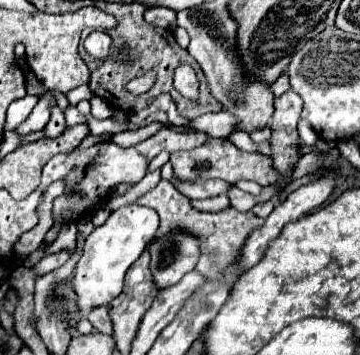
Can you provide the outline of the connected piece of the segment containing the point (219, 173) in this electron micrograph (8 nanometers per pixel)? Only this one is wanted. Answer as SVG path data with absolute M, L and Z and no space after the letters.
M209 139L203 147L197 147L191 151L175 151L171 153L171 165L177 179L191 181L191 183L197 179L223 179L235 185L241 179L249 179L261 185L273 185L279 179L267 155L239 151L229 139Z

